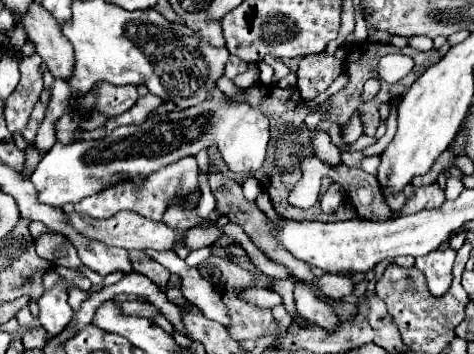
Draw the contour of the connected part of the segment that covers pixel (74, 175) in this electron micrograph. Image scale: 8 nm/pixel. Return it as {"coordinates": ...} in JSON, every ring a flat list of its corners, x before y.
{"coordinates":[[213,90,213,100,209,102,187,110,157,114,153,120,139,126,121,126,103,140,83,140,73,144,61,144,56,140,31,176,39,202,55,208,61,208,67,202,75,204,85,196,107,188,117,172,123,172,129,178,145,178,183,156,197,156,201,148,209,148,211,144,219,146,219,152,233,172,257,172,267,154,269,120,259,108,251,108,245,102,221,102,219,96,221,92]]}

